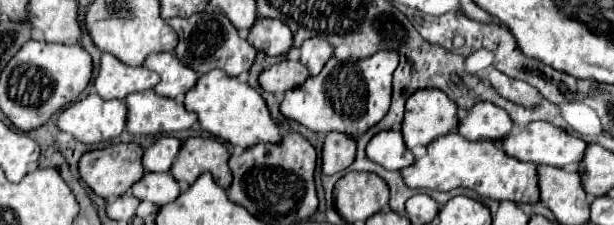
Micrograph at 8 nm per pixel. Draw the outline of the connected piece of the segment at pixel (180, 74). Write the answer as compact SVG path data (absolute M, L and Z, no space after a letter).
M173 52L149 56L149 60L145 60L145 68L161 76L161 84L157 84L155 90L167 98L185 96L199 80L199 74L191 68L185 68Z

